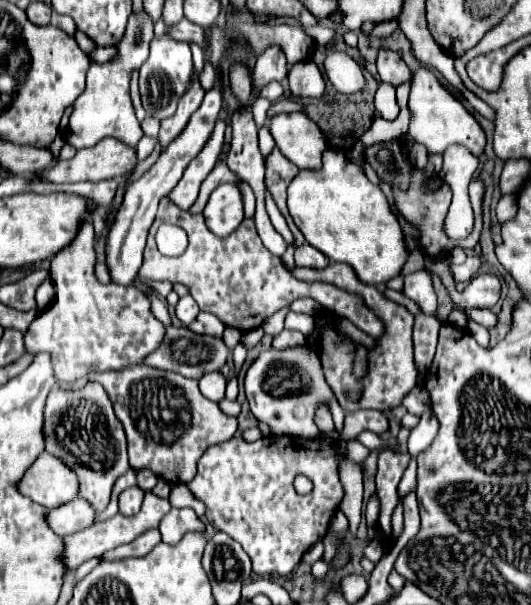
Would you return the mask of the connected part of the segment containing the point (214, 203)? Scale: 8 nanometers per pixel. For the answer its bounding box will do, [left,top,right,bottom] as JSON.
[204,184,244,236]

